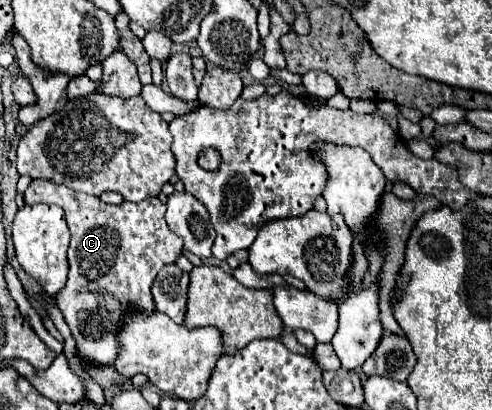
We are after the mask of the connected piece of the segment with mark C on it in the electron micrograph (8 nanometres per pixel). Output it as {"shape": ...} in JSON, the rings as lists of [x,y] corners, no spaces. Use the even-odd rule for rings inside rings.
{"shape":[[[33,180],[25,192],[25,204],[39,204],[39,202],[61,206],[71,230],[69,280],[65,284],[65,290],[57,294],[57,304],[77,342],[75,358],[79,360],[83,372],[87,372],[89,366],[113,366],[113,358],[117,358],[117,322],[121,322],[121,314],[125,314],[121,306],[129,302],[135,306],[135,310],[141,310],[141,314],[153,314],[155,310],[151,296],[153,280],[165,264],[173,264],[181,256],[183,240],[169,230],[165,222],[167,208],[165,204],[161,204],[159,198],[149,198],[143,202],[123,202],[119,206],[113,206],[101,202],[97,196],[73,192],[65,184],[53,184],[49,180]],[[101,298],[105,298],[107,302],[99,304]]]}

